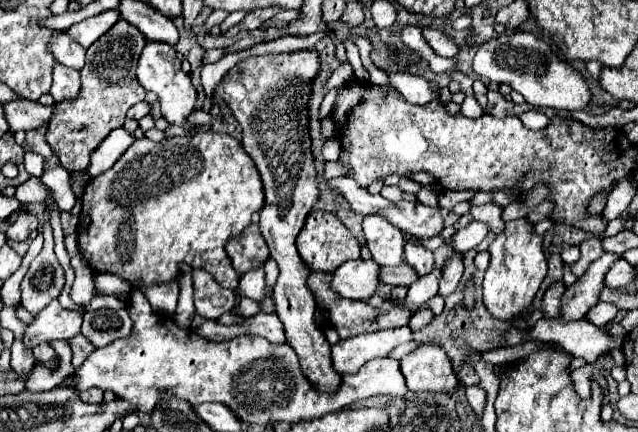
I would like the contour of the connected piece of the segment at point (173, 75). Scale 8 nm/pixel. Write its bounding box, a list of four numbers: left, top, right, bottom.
[137,41,197,131]

